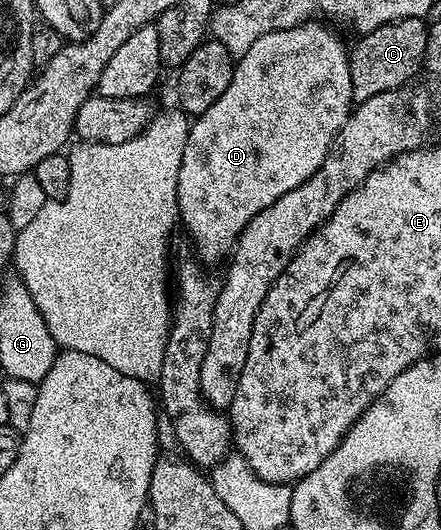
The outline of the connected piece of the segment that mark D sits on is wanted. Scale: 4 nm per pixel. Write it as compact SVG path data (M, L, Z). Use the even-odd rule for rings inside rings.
M308 29L271 31L262 37L258 37L258 41L254 41L246 49L246 53L235 60L232 68L232 80L226 89L226 93L222 93L222 97L218 97L218 101L214 101L214 105L210 105L210 109L206 109L206 113L195 116L191 120L186 149L182 153L182 169L178 169L176 210L179 222L182 227L184 223L189 237L192 238L193 245L196 246L197 253L195 252L195 254L205 264L218 262L224 254L225 258L235 248L236 240L239 239L242 229L254 216L262 213L262 209L274 205L274 201L278 201L278 197L282 197L282 193L290 193L290 189L298 189L298 185L305 183L318 170L322 161L332 149L334 137L340 132L342 125L346 125L348 116L354 110L350 65L348 64L349 48L347 46L344 48L343 41L332 31L304 30Z

